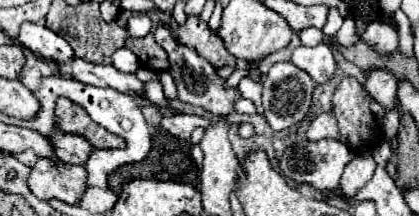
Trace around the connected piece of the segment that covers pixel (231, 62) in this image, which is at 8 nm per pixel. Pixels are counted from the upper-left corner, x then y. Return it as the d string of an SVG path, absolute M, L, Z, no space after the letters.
M188 16L184 26L172 22L172 30L184 46L194 48L198 56L208 60L214 68L222 68L222 66L236 68L236 58L224 48L222 40L198 16Z

